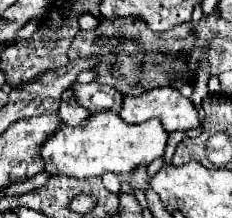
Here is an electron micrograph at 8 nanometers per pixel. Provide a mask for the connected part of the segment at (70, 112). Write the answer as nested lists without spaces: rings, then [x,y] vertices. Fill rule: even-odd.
[[[72,87],[64,91],[58,113],[60,113],[60,117],[62,117],[68,125],[84,125],[86,119],[90,117],[90,113],[84,111],[84,107],[80,107],[80,103],[76,101]]]

